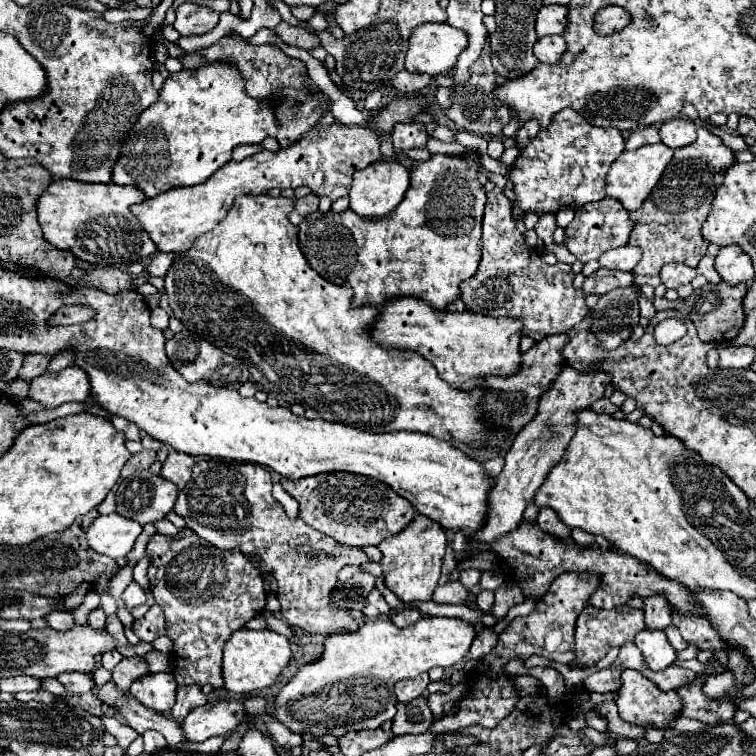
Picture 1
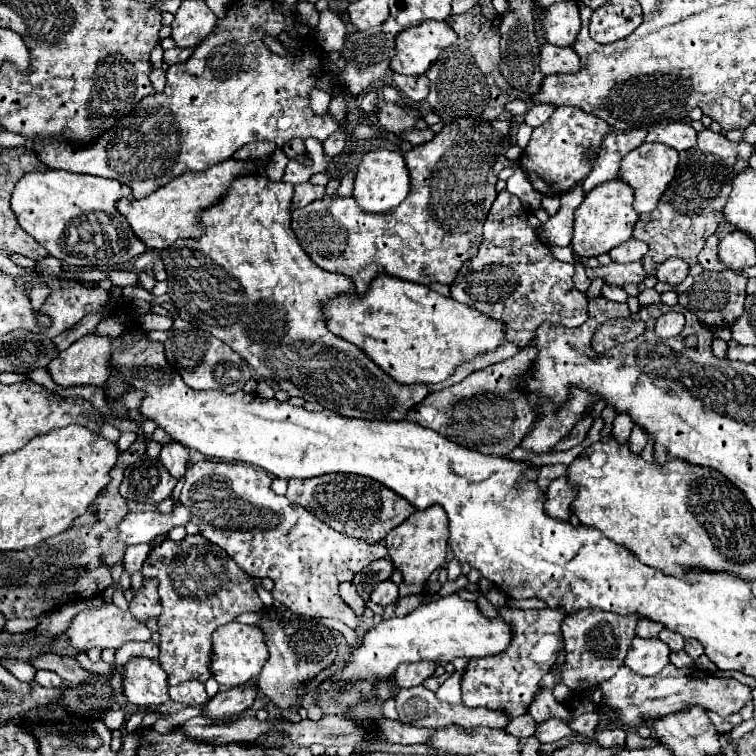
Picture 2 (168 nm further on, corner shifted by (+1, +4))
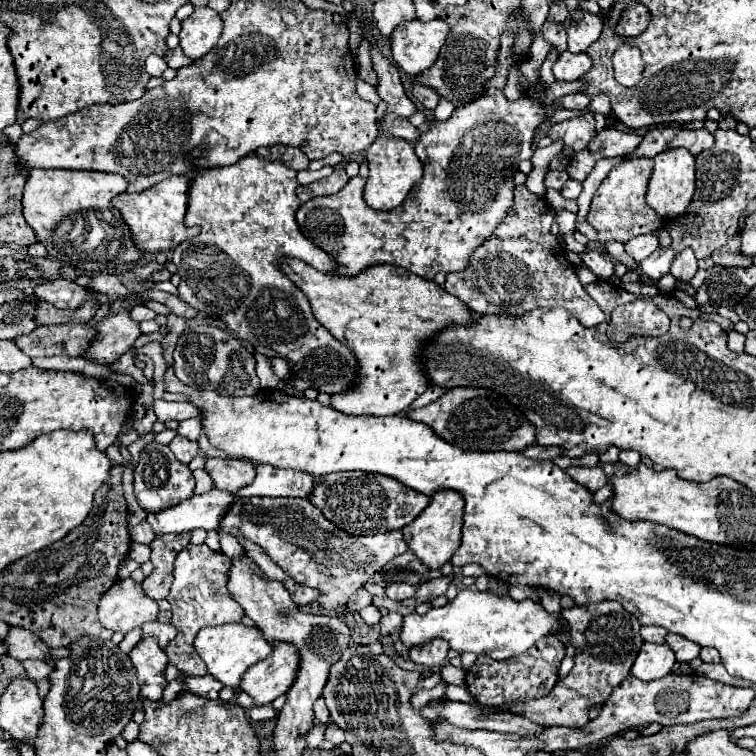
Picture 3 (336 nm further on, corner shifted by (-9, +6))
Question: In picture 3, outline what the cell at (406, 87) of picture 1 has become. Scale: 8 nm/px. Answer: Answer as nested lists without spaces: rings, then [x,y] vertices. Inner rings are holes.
[[[414,84],[412,86],[412,96],[428,110],[434,110],[438,106],[438,102],[440,102],[440,96],[436,94],[436,90],[432,90],[432,88],[424,86],[424,84]]]

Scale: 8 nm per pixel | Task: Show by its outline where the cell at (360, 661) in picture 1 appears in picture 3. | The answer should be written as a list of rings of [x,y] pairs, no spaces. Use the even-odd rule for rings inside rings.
[[[462,588],[458,596],[446,606],[432,608],[426,614],[412,612],[404,616],[400,640],[406,650],[410,650],[414,646],[424,646],[440,638],[446,640],[450,648],[458,654],[474,652],[486,654],[494,660],[508,660],[526,652],[534,642],[538,642],[546,634],[558,634],[558,618],[548,614],[540,604],[532,600],[516,602],[510,596],[496,596],[490,592]]]

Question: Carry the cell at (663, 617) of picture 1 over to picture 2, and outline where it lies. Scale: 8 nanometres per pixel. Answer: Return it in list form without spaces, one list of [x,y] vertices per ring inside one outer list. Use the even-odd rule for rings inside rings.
[[[638,620],[638,628],[636,628],[636,636],[638,638],[656,638],[660,634],[662,626],[658,622],[652,620]]]

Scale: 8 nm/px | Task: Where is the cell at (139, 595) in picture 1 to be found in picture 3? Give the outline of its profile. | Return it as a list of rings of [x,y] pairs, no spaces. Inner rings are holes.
[[[144,520],[142,524],[138,524],[136,528],[132,528],[132,538],[134,538],[134,542],[140,542],[140,544],[146,544],[146,546],[150,546],[152,544],[152,540],[156,538],[154,534],[152,534],[152,528],[148,526],[148,522]]]

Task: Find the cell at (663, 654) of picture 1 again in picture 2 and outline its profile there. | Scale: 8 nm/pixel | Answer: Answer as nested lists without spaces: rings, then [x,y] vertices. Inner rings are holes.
[[[636,636],[632,640],[624,664],[640,676],[654,676],[668,664],[668,656],[670,648],[666,648],[666,644],[662,644],[660,638],[642,640]]]

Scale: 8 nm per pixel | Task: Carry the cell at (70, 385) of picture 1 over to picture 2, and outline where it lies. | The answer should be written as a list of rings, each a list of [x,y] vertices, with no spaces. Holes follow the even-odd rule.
[[[86,334],[70,348],[62,350],[48,370],[56,384],[68,386],[104,386],[112,370],[112,336]]]

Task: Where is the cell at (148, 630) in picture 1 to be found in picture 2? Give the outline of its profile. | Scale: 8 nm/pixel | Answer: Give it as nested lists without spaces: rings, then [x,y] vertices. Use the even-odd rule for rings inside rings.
[[[146,580],[142,584],[142,588],[134,594],[132,602],[130,602],[130,612],[146,622],[148,618],[158,618],[162,612],[162,604],[160,604],[160,596],[158,596],[158,580]]]

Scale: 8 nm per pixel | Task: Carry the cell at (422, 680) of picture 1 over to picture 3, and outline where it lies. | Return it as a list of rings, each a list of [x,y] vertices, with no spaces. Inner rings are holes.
[[[434,640],[432,644],[412,648],[408,654],[410,654],[410,660],[416,662],[416,664],[422,664],[422,666],[428,666],[428,668],[440,668],[446,660],[448,650],[450,650],[450,646],[446,642]]]

